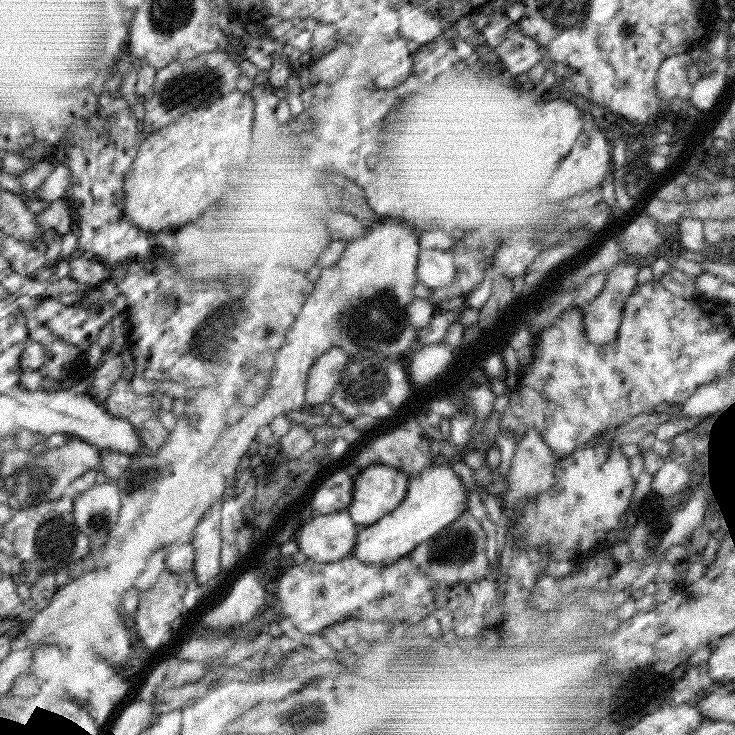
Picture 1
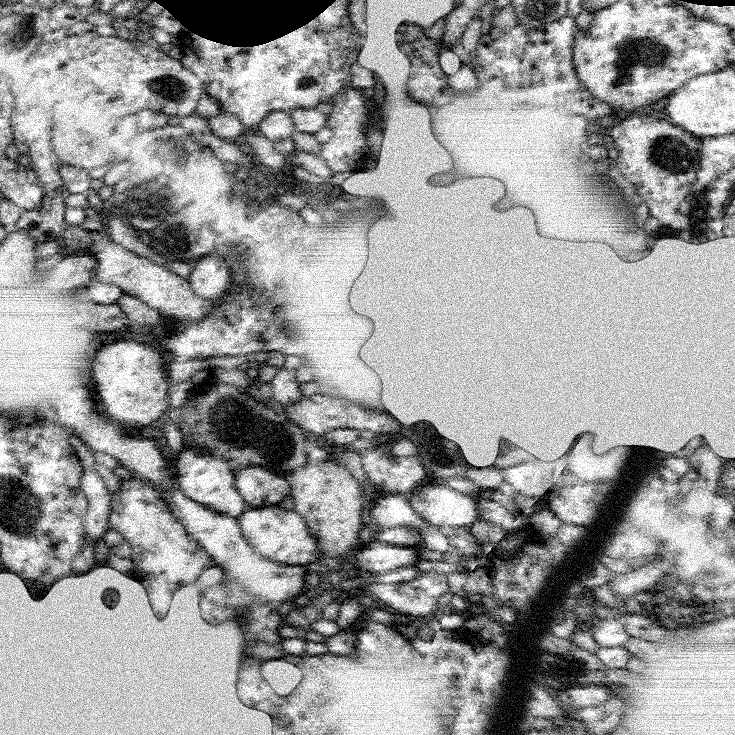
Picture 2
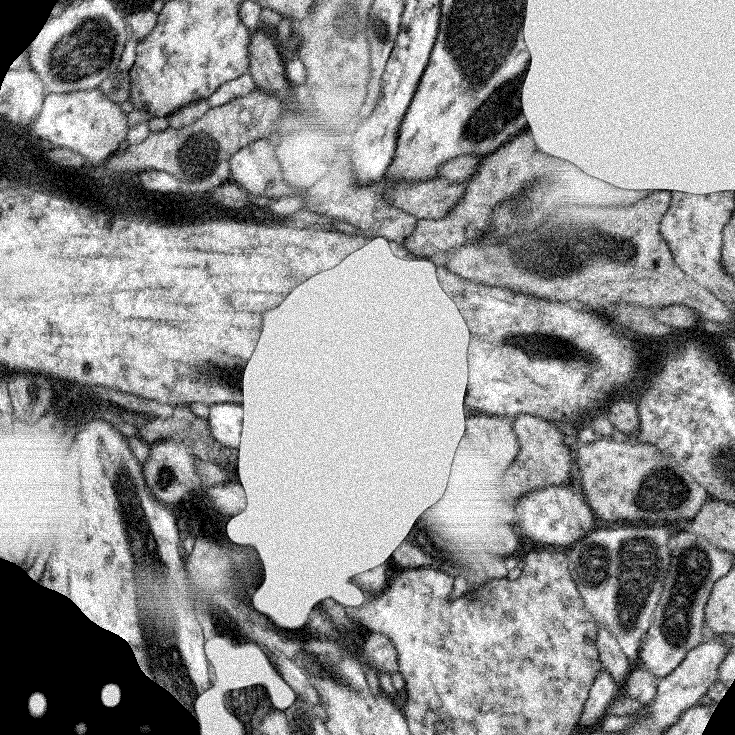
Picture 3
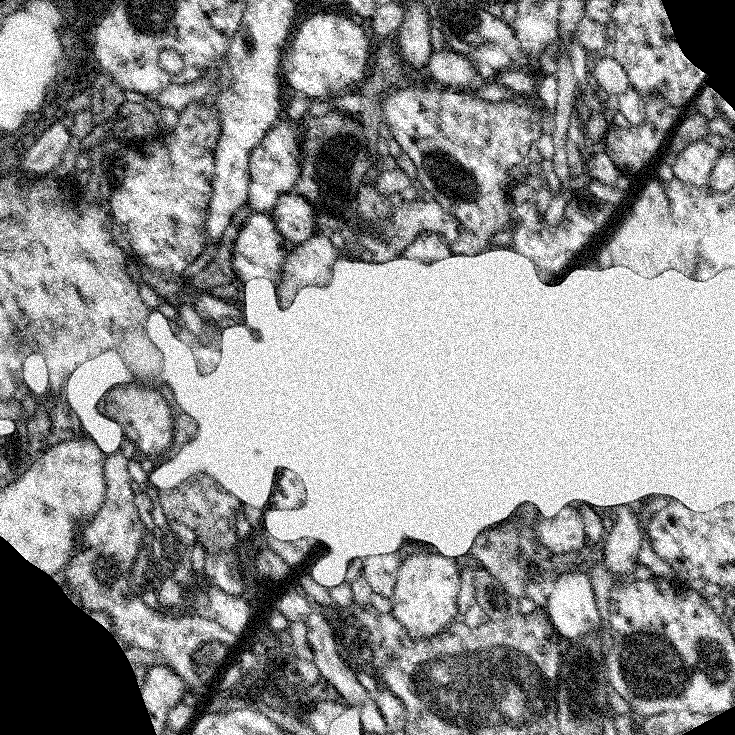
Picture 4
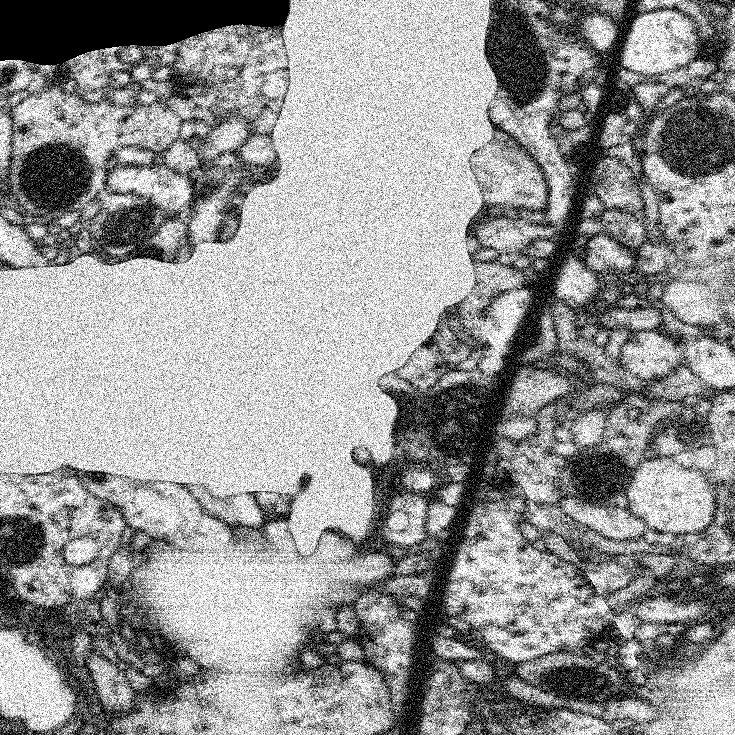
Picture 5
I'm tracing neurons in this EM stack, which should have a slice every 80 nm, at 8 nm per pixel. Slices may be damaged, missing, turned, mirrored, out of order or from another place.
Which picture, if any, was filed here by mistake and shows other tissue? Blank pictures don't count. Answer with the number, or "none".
3

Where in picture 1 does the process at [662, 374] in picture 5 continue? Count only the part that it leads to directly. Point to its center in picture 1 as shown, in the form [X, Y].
[391, 60]

